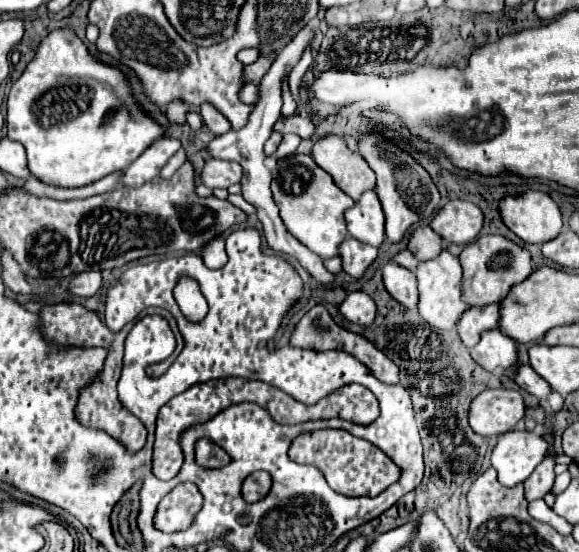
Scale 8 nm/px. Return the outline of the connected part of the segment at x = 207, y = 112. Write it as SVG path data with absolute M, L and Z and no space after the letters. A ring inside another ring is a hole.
M204 103L204 107L200 107L200 115L202 115L206 127L208 127L214 135L224 135L224 131L230 129L228 119L224 119L224 115L220 115L220 111L216 111L210 103Z

